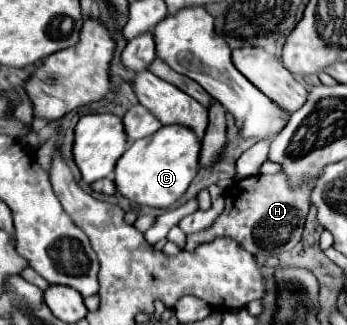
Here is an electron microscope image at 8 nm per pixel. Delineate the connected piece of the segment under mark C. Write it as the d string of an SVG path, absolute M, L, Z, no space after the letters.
M162 125L154 135L134 141L118 159L114 169L114 183L118 193L136 205L170 207L188 189L198 173L200 141L192 129L184 125Z

